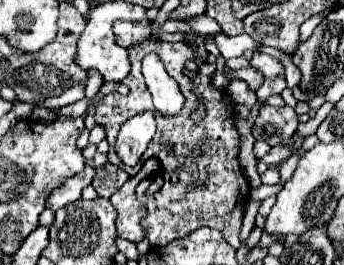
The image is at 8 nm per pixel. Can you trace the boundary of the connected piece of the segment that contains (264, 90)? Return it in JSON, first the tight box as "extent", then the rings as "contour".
{"extent":[257,77,285,101],"contour":[[[285,77],[265,79],[265,83],[257,89],[257,101],[267,101],[273,95],[279,95],[285,89]]]}

